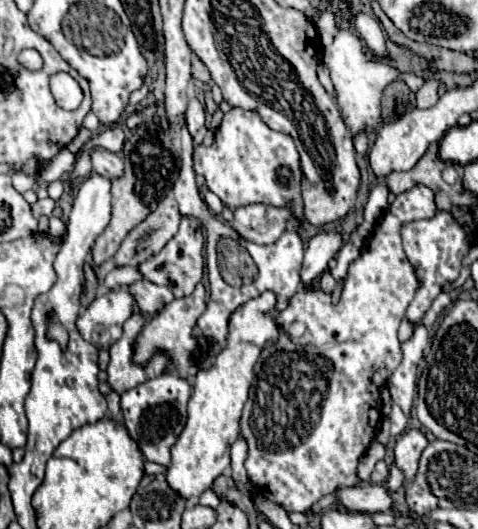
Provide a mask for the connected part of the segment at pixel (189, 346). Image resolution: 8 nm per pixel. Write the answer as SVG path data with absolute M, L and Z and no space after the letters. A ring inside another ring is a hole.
M203 284L197 286L197 290L189 298L179 298L169 302L159 314L155 314L139 332L133 344L133 362L137 366L147 366L153 356L165 354L167 356L167 374L177 374L179 378L193 378L199 370L207 370L213 362L215 356L221 352L221 346L213 342L211 338L205 336L195 336L195 324L197 318L205 312L205 288Z

